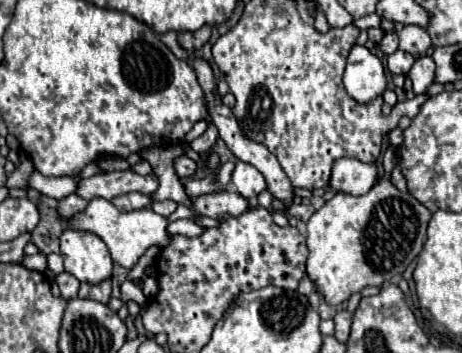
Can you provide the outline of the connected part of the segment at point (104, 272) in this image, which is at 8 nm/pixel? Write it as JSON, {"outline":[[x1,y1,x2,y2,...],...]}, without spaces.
{"outline":[[65,229,59,243,65,271,75,275,79,281,101,283,111,277,113,259,107,245,95,233]]}

